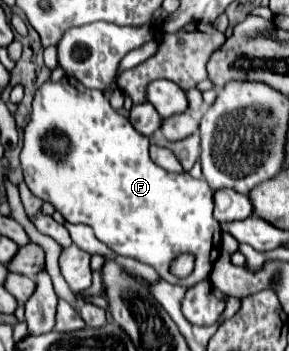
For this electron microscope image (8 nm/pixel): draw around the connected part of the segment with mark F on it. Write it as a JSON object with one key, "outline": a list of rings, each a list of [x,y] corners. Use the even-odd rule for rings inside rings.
{"outline":[[[74,77],[58,83],[46,81],[34,95],[30,121],[22,133],[20,163],[24,181],[34,195],[48,201],[60,211],[68,223],[84,223],[94,229],[94,235],[106,243],[114,253],[134,257],[152,265],[164,281],[192,287],[208,279],[214,261],[220,257],[222,229],[214,219],[214,193],[204,179],[192,179],[188,173],[178,175],[158,167],[148,155],[150,139],[134,129],[128,117],[120,115],[108,103],[108,97],[98,89],[86,89]],[[176,253],[194,253],[196,265],[186,279],[170,275],[168,265]]]}

